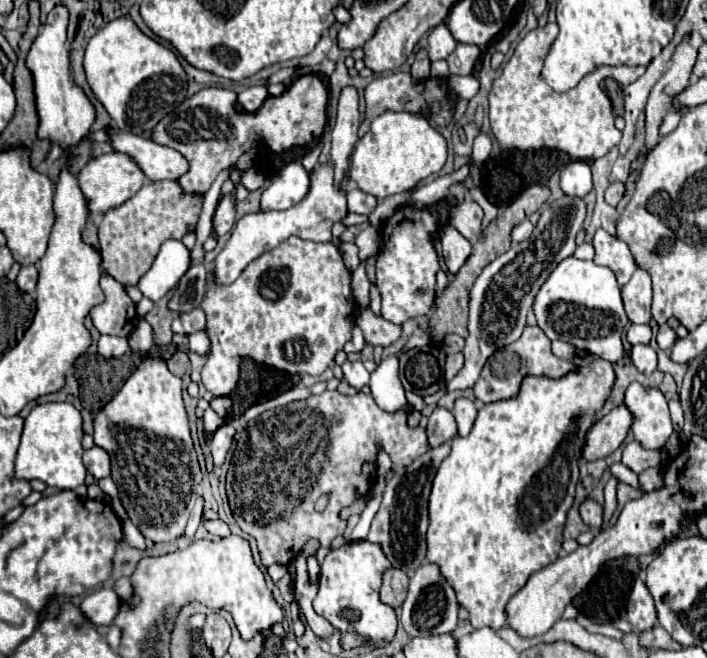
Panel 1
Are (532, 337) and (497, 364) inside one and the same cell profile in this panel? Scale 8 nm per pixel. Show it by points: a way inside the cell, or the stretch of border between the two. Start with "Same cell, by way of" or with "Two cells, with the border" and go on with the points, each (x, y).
Same cell, by way of (509, 354)

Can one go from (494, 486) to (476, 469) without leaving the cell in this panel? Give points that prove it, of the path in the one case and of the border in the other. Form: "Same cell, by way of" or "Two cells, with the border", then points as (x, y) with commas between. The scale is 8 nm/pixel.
Same cell, by way of (485, 485)

